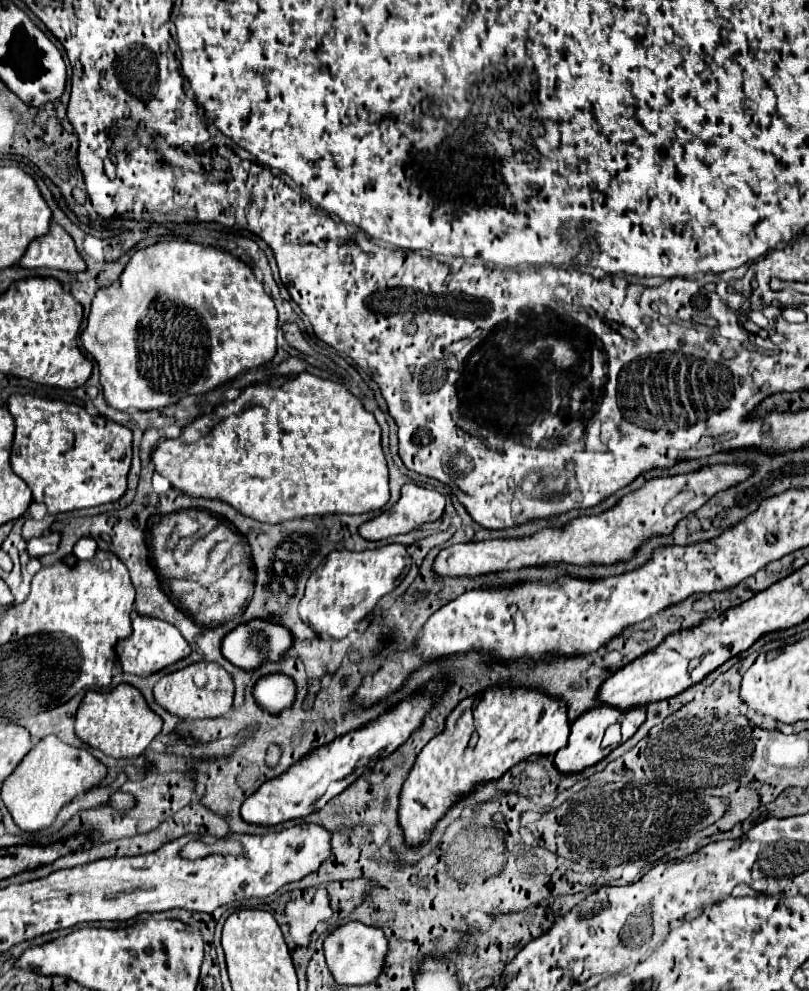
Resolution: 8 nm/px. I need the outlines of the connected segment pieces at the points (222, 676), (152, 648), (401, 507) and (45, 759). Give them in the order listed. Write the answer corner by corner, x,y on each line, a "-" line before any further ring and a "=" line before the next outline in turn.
211,665
211,667
207,667
203,685
197,685
193,681
191,673
187,673
187,671
173,671
159,679
159,683
153,689
153,695
155,695
155,701
163,709
167,709
169,713
173,713
181,719
213,719
213,717
225,715
231,709
233,691
235,691
233,677
223,667
=
137,615
133,619
131,637
119,641
115,649
117,649
117,657
119,657
119,663
121,663
121,669
125,673
141,675
141,677
153,675
153,673
157,673
157,671
181,661
183,657
187,657
191,653
189,643
183,639
183,635
175,627
171,627
169,623
165,623
161,619
143,617
143,615
=
407,483
401,489
401,499
389,511
363,523
359,533
367,541
381,541
393,535
409,533
431,519
437,521
443,515
443,509
445,497
441,493
=
57,737
41,739
27,757
19,763
15,773
7,777
1,785
1,799
15,819
17,827
27,833
47,829
63,805
73,801
79,793
87,793
97,787
107,775
107,767
95,759
87,749
71,747

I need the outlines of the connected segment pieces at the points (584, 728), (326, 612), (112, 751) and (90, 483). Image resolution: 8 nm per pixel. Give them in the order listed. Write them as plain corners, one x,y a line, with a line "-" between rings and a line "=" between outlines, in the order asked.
595,709
583,713
583,717
579,717
573,725
571,725
571,733
567,739
567,745
563,749
559,749
559,753
553,755
553,765
557,767
557,771
561,775
573,775
573,773
581,773
587,767
597,765
601,759
605,759
617,745
611,745
607,749
601,747
603,741
603,733
609,725
619,725
621,731
621,743
627,741
637,729
639,725
645,721
645,709
631,709
631,713
619,713
619,709
599,709
599,713
595,713
=
385,545
371,551
333,551
327,555
327,561
317,567
309,577
305,595
299,603
301,619
315,629
315,633
325,633
333,639
347,637
355,625
371,615
377,601
391,593
401,579
407,575
411,557
407,555
405,545
=
121,683
109,693
89,691
81,701
75,717
75,733
77,737
93,749
103,751
115,759
133,759
139,757
155,735
161,731
161,717
149,709
139,689
133,685
=
11,395
7,407
15,419
15,439
11,449
13,471
29,485
33,499
47,505
51,515
95,507
123,497
127,491
127,473
131,467
133,445
133,433
127,427
101,415
89,415
81,405
35,395

